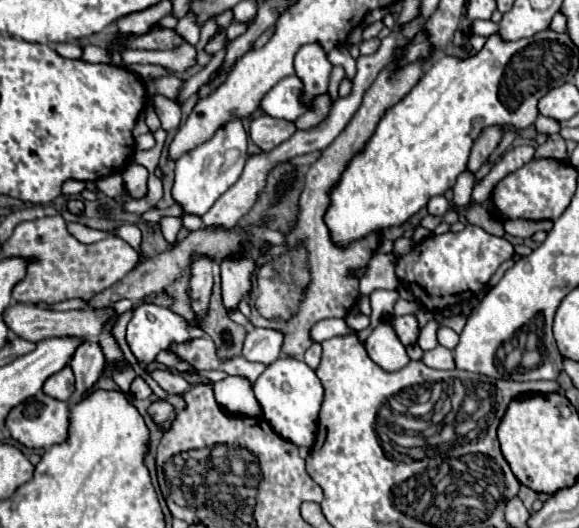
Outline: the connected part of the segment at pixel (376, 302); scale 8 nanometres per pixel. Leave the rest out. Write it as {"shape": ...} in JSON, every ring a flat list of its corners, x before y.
{"shape":[[377,289,375,293,371,293,371,309,373,309,373,313,370,315,371,323,367,329,358,332,358,338,361,342,364,343,366,341,375,325,387,321,393,315,393,305,395,305,397,299,399,299,397,291]]}

